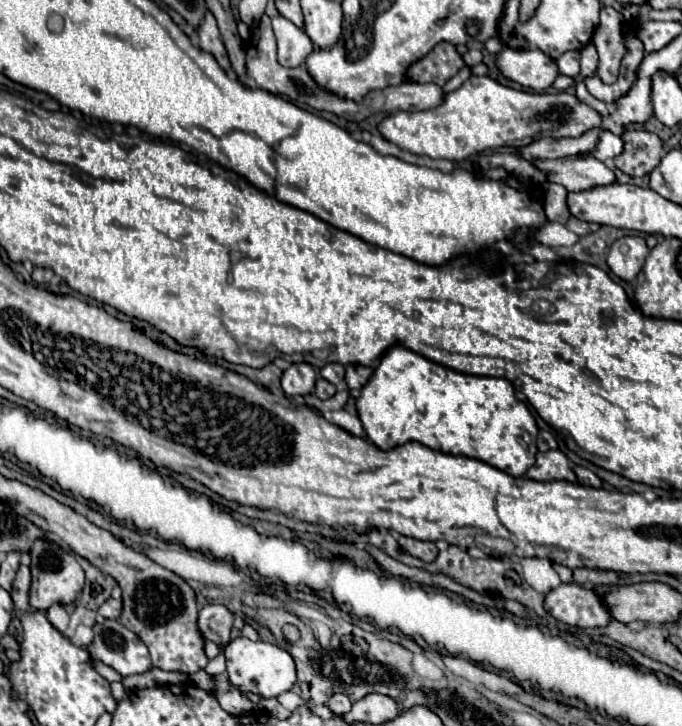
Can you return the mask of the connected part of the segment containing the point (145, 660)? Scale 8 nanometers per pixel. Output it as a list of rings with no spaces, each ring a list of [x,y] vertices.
[[[100,618],[94,624],[94,634],[94,658],[112,666],[122,676],[146,674],[152,670],[150,654],[144,642],[118,620]]]

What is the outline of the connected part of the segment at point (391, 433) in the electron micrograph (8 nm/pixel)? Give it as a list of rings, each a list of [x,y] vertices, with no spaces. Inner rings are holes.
[[[392,346],[388,352],[384,352],[372,378],[368,380],[368,384],[364,384],[360,396],[356,398],[356,410],[368,440],[382,450],[416,440],[444,454],[482,460],[510,476],[522,476],[534,464],[536,454],[534,440],[538,428],[528,406],[516,398],[510,380],[460,374],[456,370],[430,362],[404,346]]]

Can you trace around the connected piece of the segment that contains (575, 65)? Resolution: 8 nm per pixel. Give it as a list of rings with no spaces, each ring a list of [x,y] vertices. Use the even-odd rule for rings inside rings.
[[[564,52],[564,56],[558,58],[560,74],[576,78],[580,74],[580,52]]]

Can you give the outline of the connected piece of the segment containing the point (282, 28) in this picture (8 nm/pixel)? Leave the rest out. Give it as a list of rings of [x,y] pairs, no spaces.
[[[282,16],[272,18],[272,26],[278,40],[278,62],[286,68],[302,66],[306,56],[314,50],[312,40]]]

